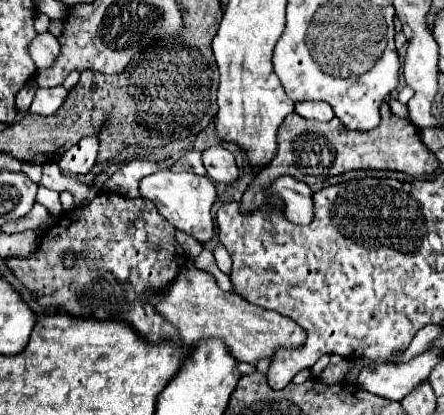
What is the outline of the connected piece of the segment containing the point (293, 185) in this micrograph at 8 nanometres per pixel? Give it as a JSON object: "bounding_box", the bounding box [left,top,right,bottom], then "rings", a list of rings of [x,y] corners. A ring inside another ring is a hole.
{"bounding_box":[266,175,312,223],"rings":[[[280,175],[268,185],[266,193],[272,193],[284,201],[286,215],[294,223],[312,221],[312,189],[304,181],[298,181],[292,175]]]}

